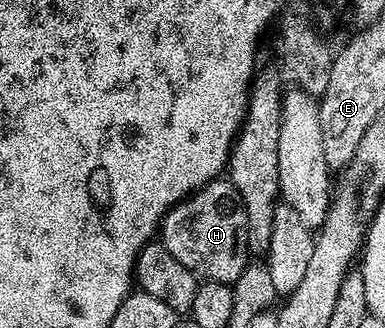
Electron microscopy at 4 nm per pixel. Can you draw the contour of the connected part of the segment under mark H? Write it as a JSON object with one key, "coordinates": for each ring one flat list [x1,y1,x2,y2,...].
{"coordinates":[[227,179,209,181,197,193,179,201,164,216,158,230,158,237,164,249,170,251,170,255,174,255,174,259,178,259,178,263,182,263,182,267,186,267,200,279,217,281,223,285,232,285,242,275,244,268,250,264,246,211,244,210,244,204,240,202,240,192]]}

